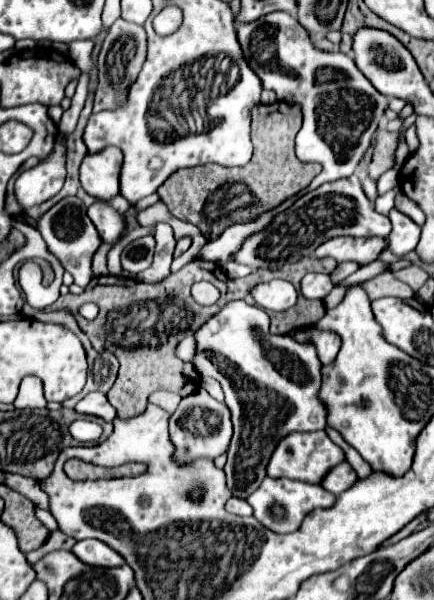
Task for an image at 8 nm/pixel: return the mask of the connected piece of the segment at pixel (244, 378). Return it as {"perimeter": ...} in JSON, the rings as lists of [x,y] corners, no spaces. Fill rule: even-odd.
{"perimeter":[[[232,301],[220,309],[218,315],[214,315],[204,327],[196,331],[196,341],[198,351],[194,365],[202,377],[214,377],[220,381],[226,395],[226,405],[232,413],[234,435],[228,449],[228,463],[224,467],[228,489],[234,497],[246,499],[264,481],[266,465],[278,439],[292,431],[326,429],[328,407],[318,395],[322,387],[322,363],[312,343],[298,343],[292,335],[270,335],[266,311],[242,301]]]}

